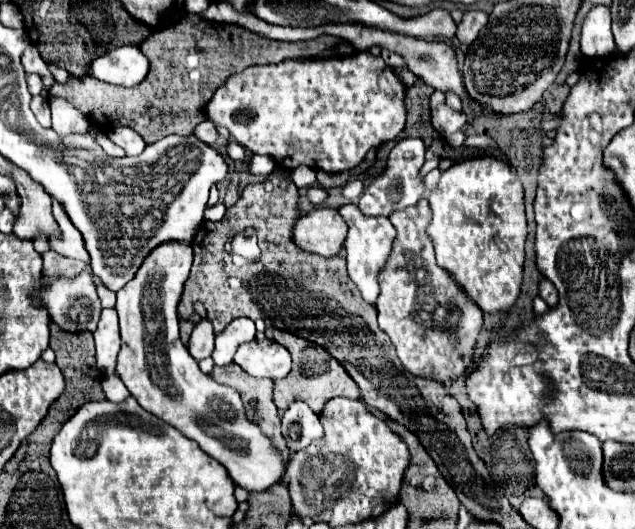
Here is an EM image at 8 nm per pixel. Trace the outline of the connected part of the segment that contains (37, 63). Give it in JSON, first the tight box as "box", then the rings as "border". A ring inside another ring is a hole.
{"box":[22,46,54,90],"border":[[[32,46],[32,48],[28,48],[28,50],[24,52],[24,56],[22,56],[22,66],[24,66],[24,70],[26,70],[28,74],[30,74],[30,72],[40,74],[40,76],[46,80],[44,90],[50,90],[50,86],[54,84],[54,78],[52,78],[52,74],[50,74],[50,70],[46,68],[46,62],[44,62],[42,56],[38,54],[36,46]]]}

